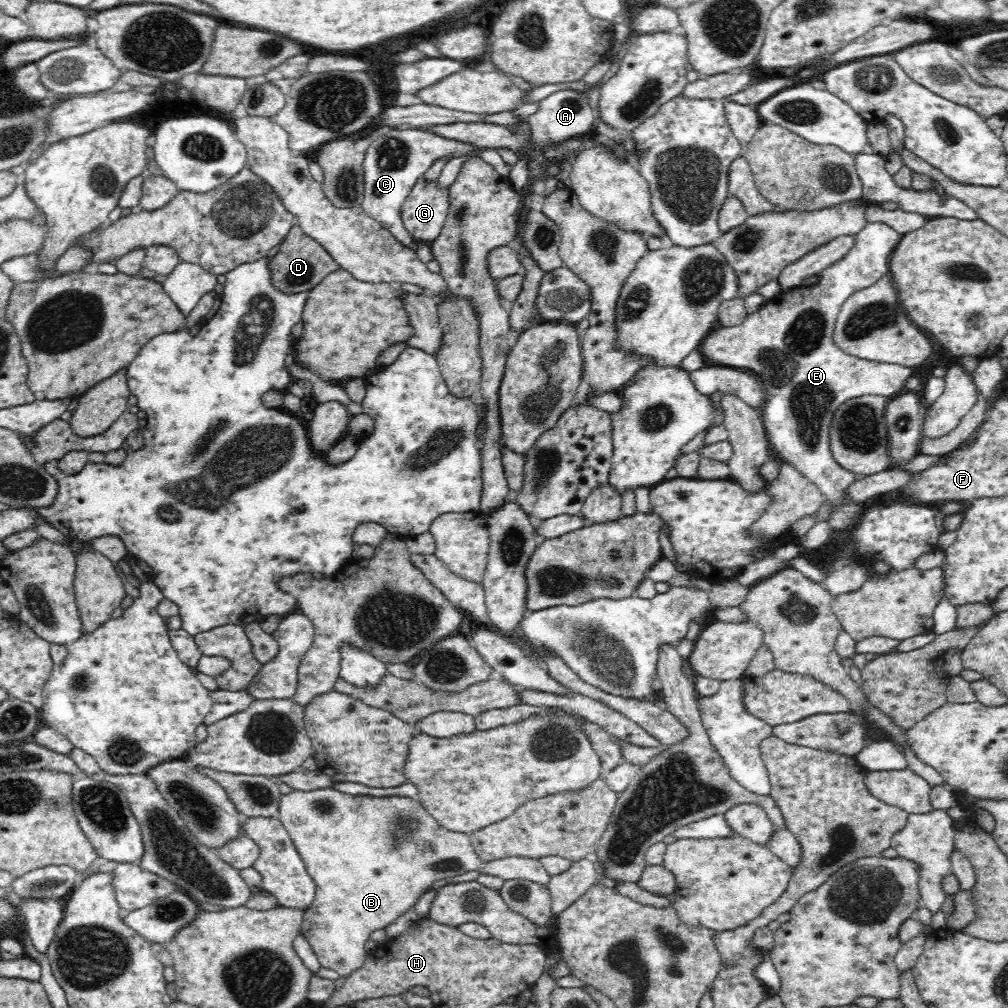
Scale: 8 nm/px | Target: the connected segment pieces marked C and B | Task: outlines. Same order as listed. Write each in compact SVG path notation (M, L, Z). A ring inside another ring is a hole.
M414 128L410 130L393 129L384 132L372 140L369 148L364 154L364 198L361 207L364 212L375 218L382 226L386 227L404 246L416 251L419 247L412 234L406 230L401 219L401 207L403 202L410 196L411 190L416 182L422 178L434 161L440 159L452 159L459 156L470 156L470 154L482 157L488 164L507 178L511 168L500 156L497 149L482 148L470 145L466 142L454 139L446 139L430 128Z
M333 786L311 791L293 790L280 797L278 819L289 832L300 857L306 862L308 874L317 884L315 899L305 909L301 935L308 939L321 966L335 970L340 977L350 976L364 966L365 959L371 954L366 942L374 930L392 924L442 878L478 871L506 881L524 879L544 886L549 886L551 879L538 859L515 856L494 861L480 859L469 833L454 832L440 826L416 798L354 796Z

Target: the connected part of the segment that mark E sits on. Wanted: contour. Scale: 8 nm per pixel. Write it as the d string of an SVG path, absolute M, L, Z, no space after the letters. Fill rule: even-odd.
M869 222L860 232L856 234L854 247L844 255L844 258L838 260L834 264L831 264L828 268L825 268L820 273L820 278L816 284L800 284L800 286L794 286L794 288L784 288L773 298L768 298L764 304L758 306L756 312L750 312L748 316L738 326L722 327L716 326L714 330L703 340L703 343L699 346L699 350L703 352L706 360L712 360L716 364L721 364L726 367L733 367L734 369L741 369L747 372L755 374L756 378L761 382L761 385L765 389L765 402L760 406L760 411L763 416L763 423L767 432L767 438L769 443L774 446L774 452L778 454L778 458L781 458L784 462L789 462L792 466L796 467L810 482L813 482L819 489L824 499L829 504L842 504L844 500L844 494L848 488L848 484L852 484L855 481L854 473L846 470L840 463L834 458L830 446L830 433L831 424L835 418L835 412L837 408L850 400L852 397L861 396L879 396L887 399L894 398L899 393L905 390L906 380L912 377L912 367L902 366L901 364L888 364L887 362L869 361L866 359L858 358L848 354L847 351L840 350L839 346L833 339L835 331L836 321L841 309L841 306L847 301L847 298L854 294L858 290L868 288L876 284L883 276L890 274L890 261L891 254L896 250L896 246L900 243L903 236L896 232L891 226L881 222Z

